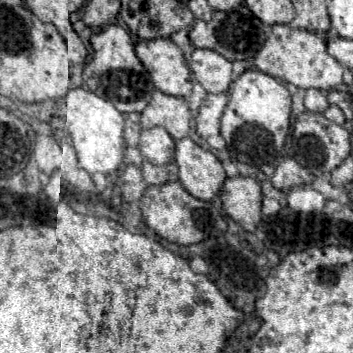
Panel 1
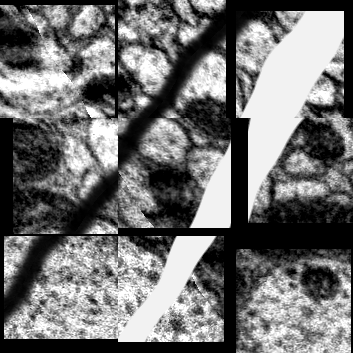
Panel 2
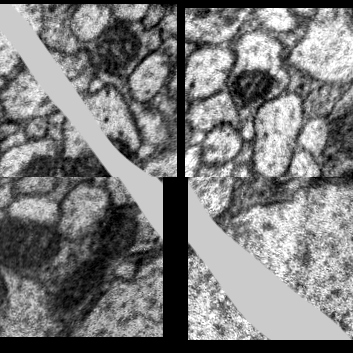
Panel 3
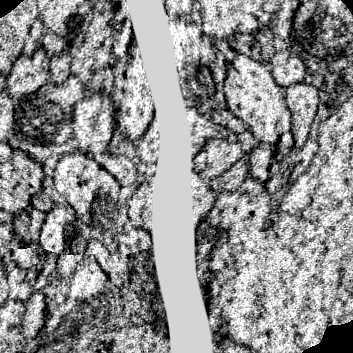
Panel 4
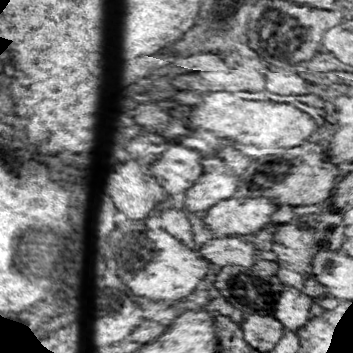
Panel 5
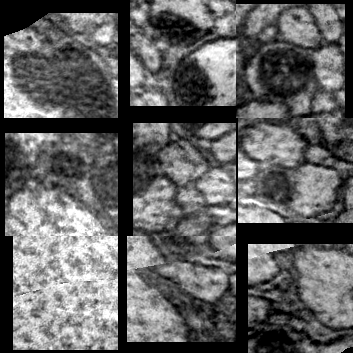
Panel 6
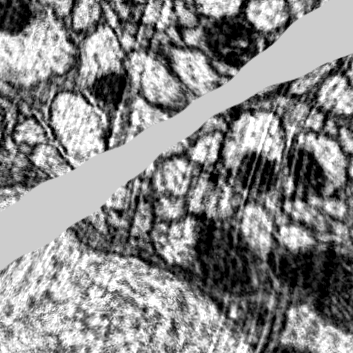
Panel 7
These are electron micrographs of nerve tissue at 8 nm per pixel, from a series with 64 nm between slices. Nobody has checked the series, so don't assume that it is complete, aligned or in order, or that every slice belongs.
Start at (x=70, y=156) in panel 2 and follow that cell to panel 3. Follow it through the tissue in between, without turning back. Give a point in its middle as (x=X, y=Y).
(x=312, y=138)

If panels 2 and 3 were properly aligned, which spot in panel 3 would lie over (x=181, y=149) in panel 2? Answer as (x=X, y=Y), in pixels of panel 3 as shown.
(x=115, y=188)

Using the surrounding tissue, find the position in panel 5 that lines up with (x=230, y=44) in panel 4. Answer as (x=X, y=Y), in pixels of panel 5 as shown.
(x=326, y=134)

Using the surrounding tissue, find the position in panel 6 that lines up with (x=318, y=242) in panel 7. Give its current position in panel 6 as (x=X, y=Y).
(x=113, y=79)

